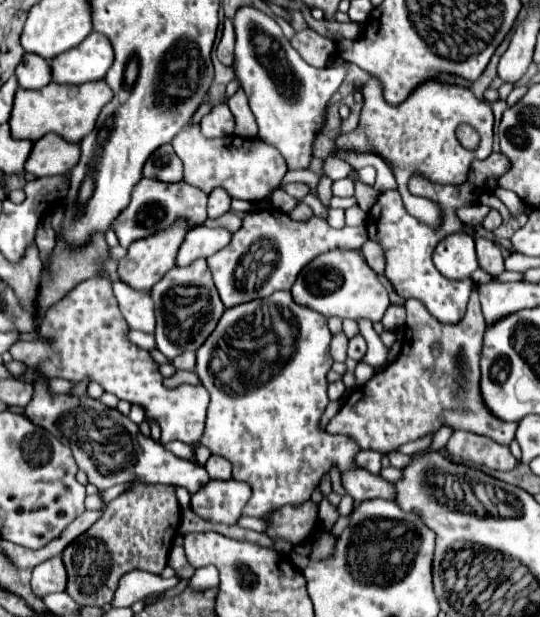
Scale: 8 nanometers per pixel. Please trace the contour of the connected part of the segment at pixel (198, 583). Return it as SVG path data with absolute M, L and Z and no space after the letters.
M216 567L196 569L196 573L188 579L188 587L192 591L196 591L196 593L202 593L202 591L218 587L218 569Z

